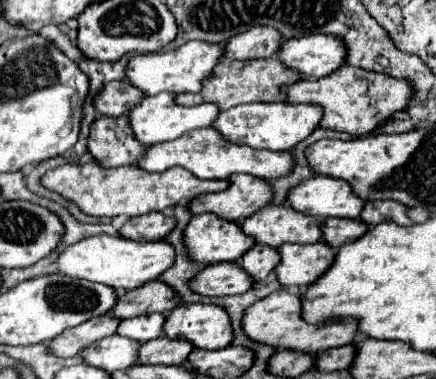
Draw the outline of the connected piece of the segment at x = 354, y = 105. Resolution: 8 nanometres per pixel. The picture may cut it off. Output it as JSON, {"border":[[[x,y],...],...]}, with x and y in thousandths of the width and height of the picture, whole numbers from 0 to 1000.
{"border":[[[789,169],[757,201],[665,222],[656,232],[656,248],[661,269],[670,274],[734,274],[743,285],[743,311],[734,317],[739,338],[798,348],[807,359],[839,359],[885,327],[899,301],[931,290],[931,274],[940,274],[940,253],[950,253],[950,232],[940,232],[936,211],[904,211],[904,201],[839,190],[835,179]]]}

